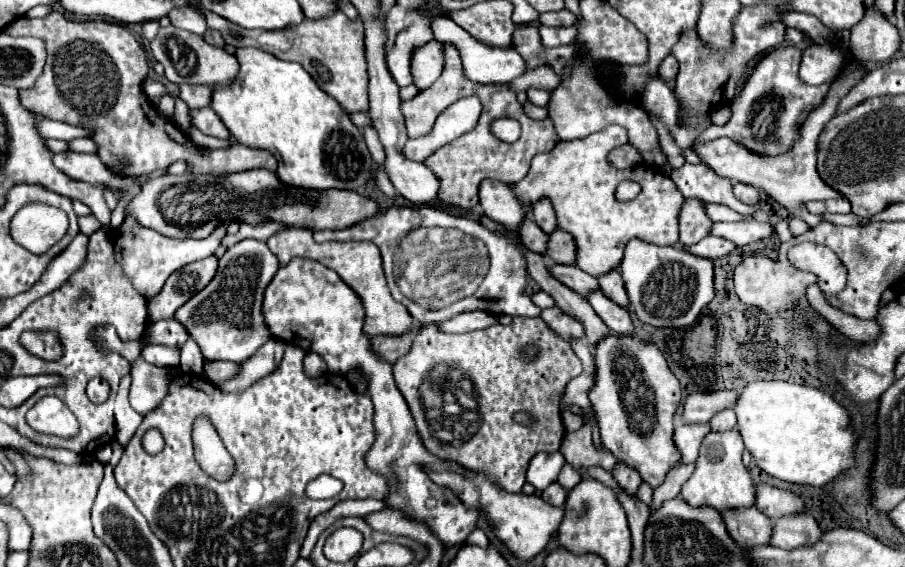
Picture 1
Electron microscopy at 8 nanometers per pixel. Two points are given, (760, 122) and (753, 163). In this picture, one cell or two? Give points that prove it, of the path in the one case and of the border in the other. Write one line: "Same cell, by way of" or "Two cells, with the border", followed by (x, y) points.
Two cells, with the border (730, 138), (730, 140), (740, 143), (748, 149), (752, 149), (752, 152), (765, 153), (771, 155), (783, 153)

